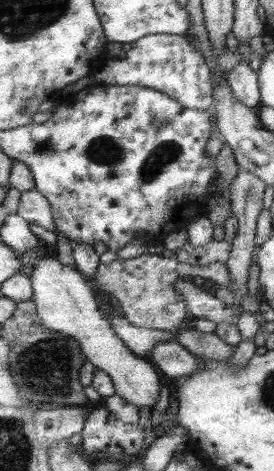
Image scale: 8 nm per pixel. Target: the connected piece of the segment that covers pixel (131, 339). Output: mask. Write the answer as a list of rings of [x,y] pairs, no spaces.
[[[116,309],[107,314],[106,318],[110,319],[110,325],[114,333],[122,340],[127,348],[135,356],[147,360],[149,350],[157,342],[175,342],[174,332],[163,332],[162,330],[153,330],[151,328],[137,328],[129,324],[122,313]]]

